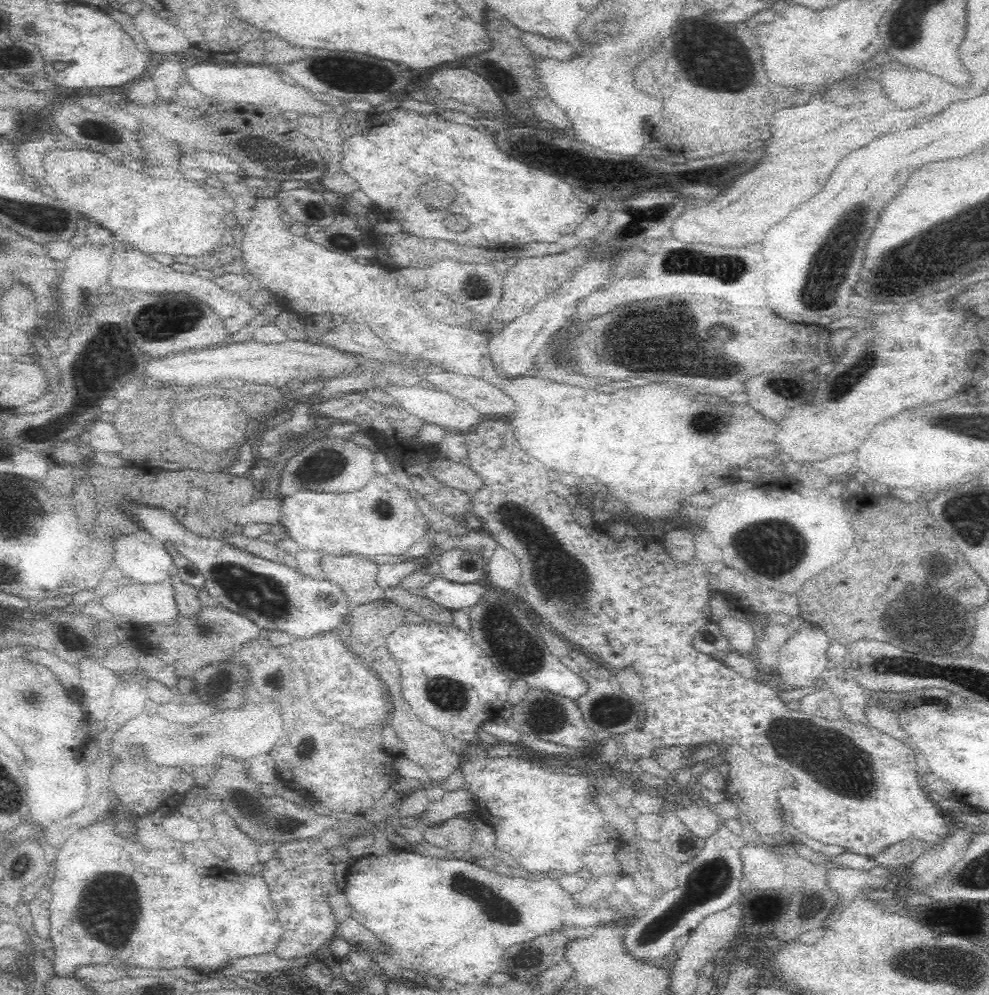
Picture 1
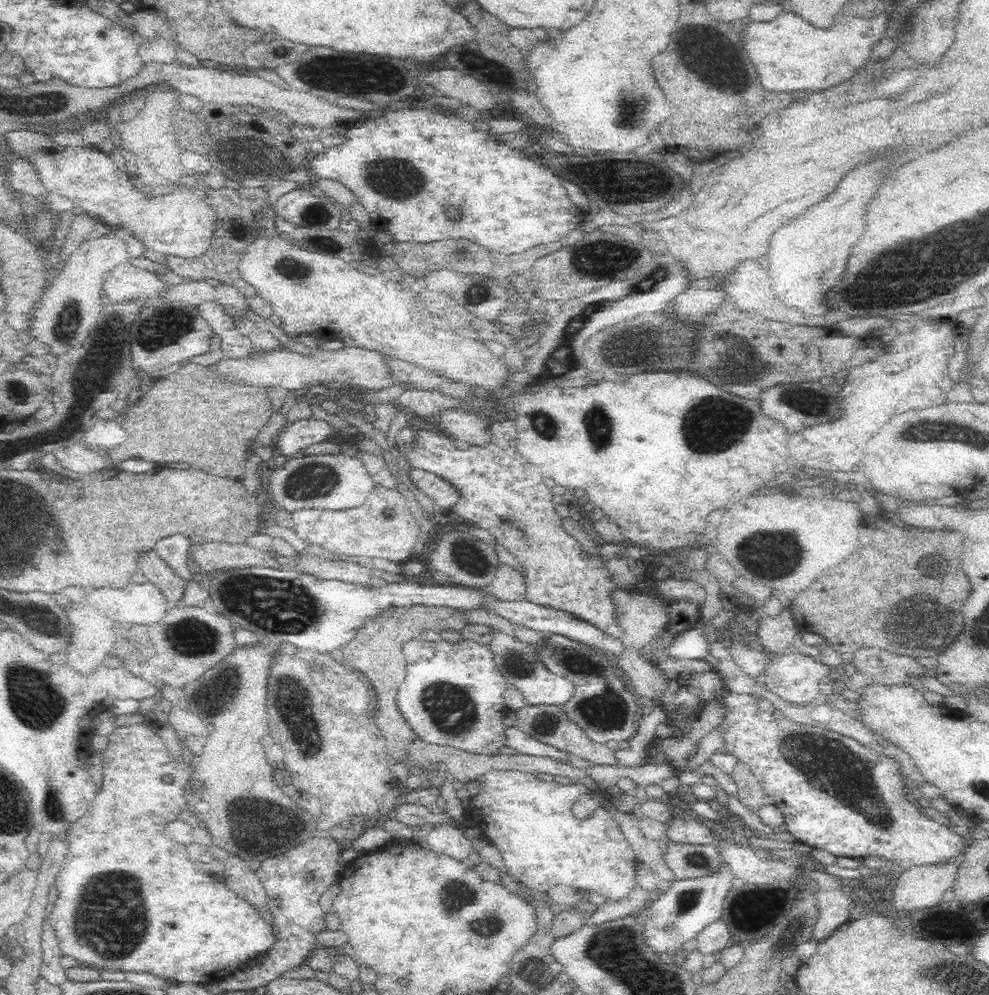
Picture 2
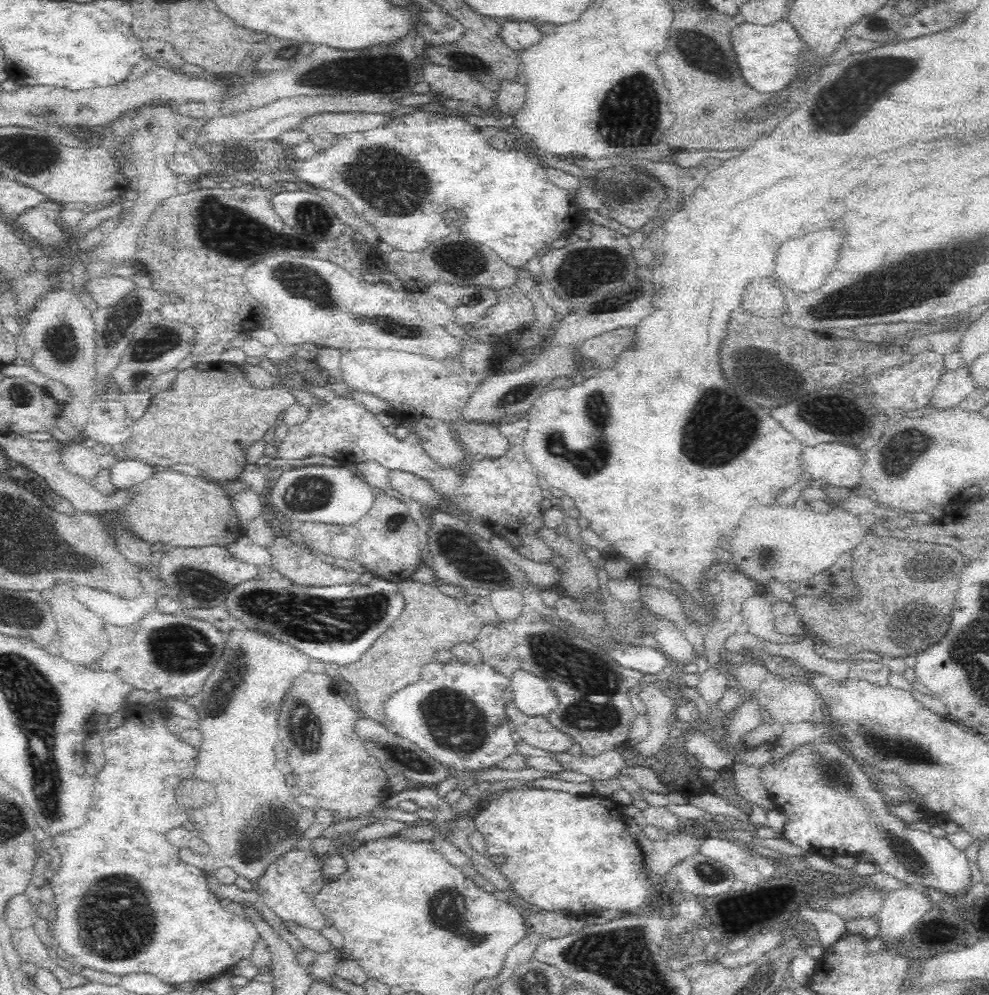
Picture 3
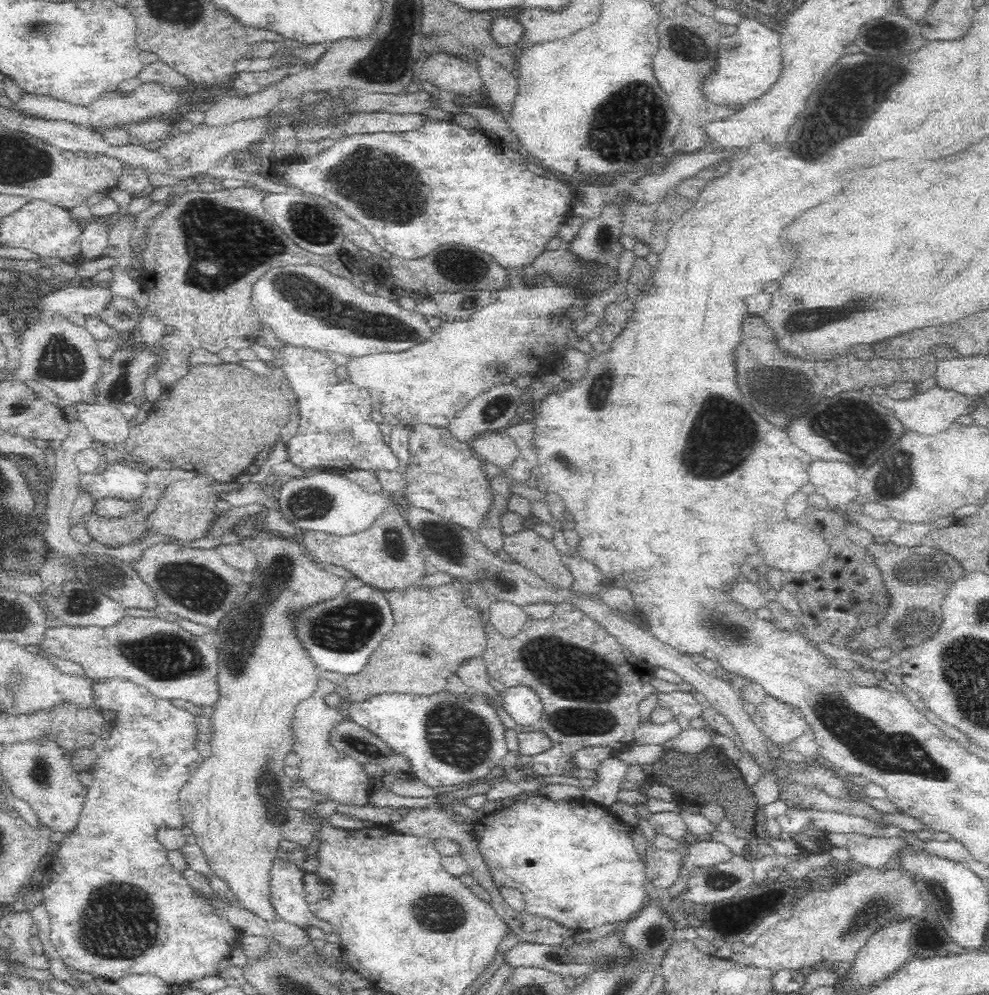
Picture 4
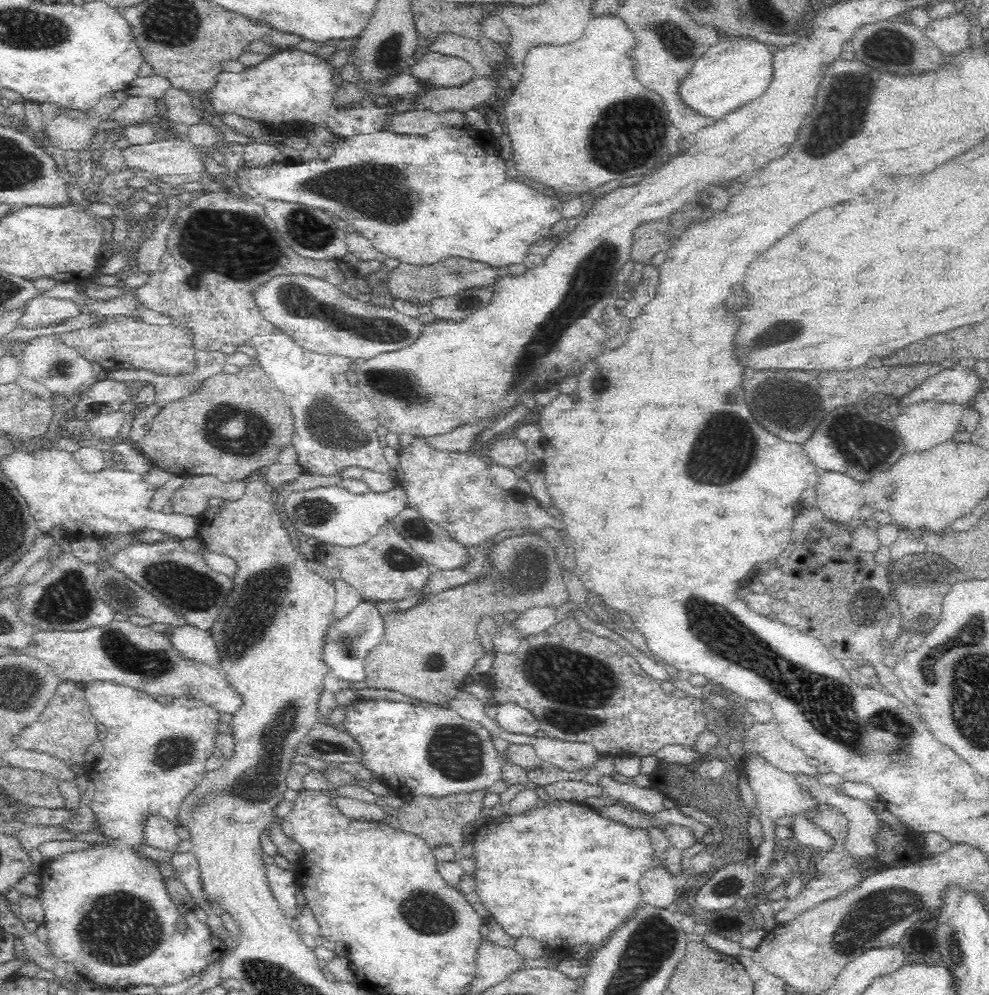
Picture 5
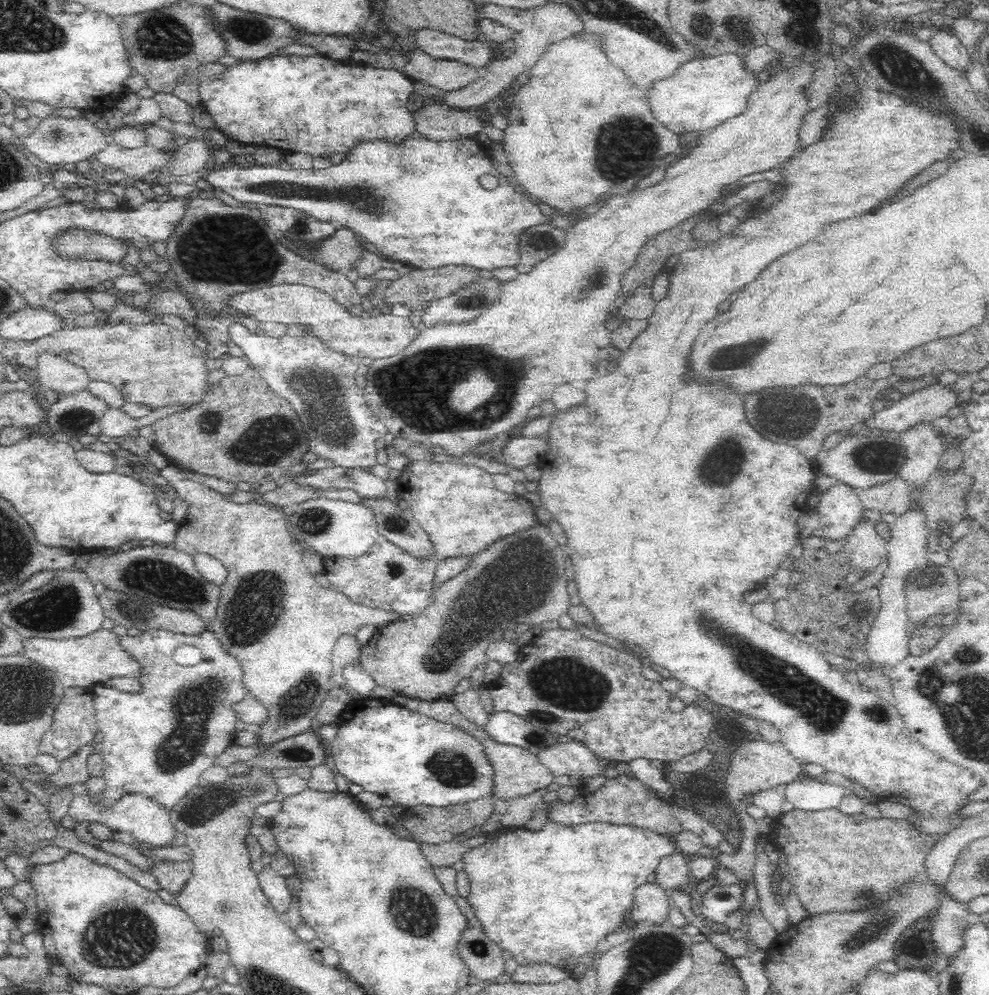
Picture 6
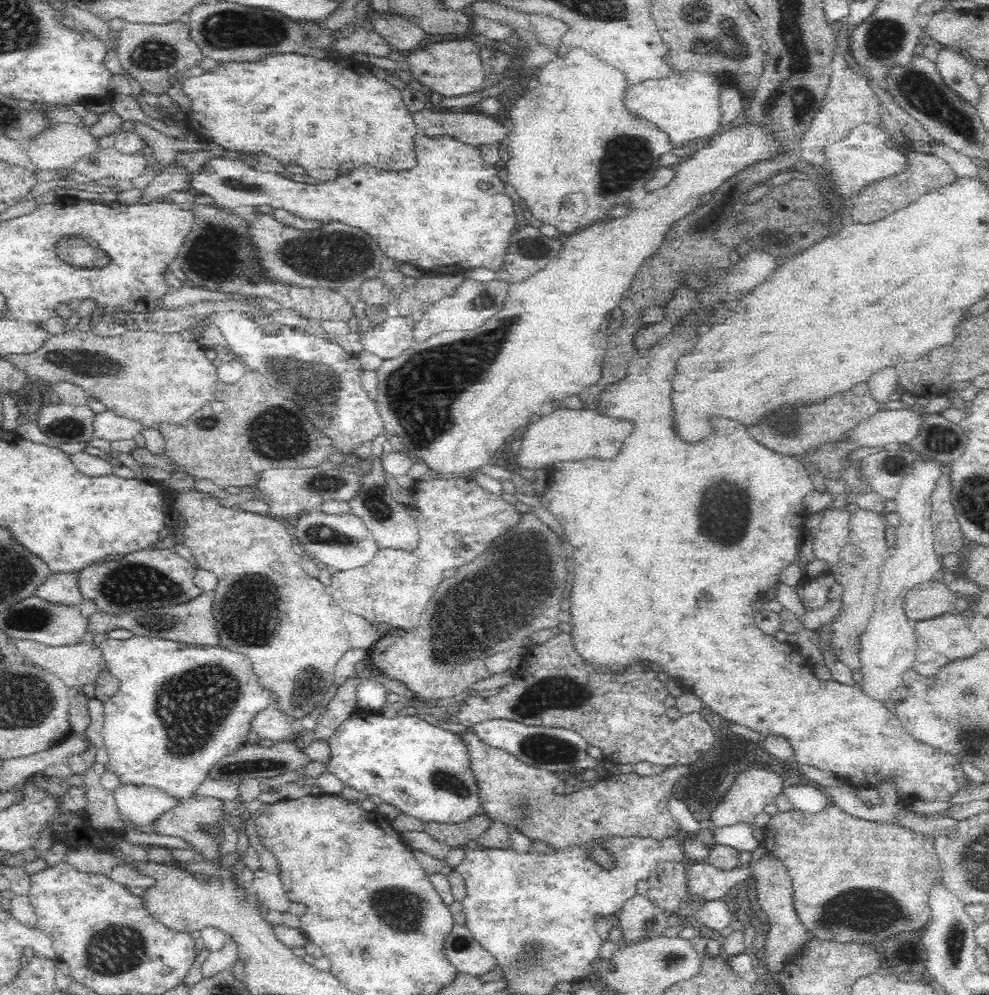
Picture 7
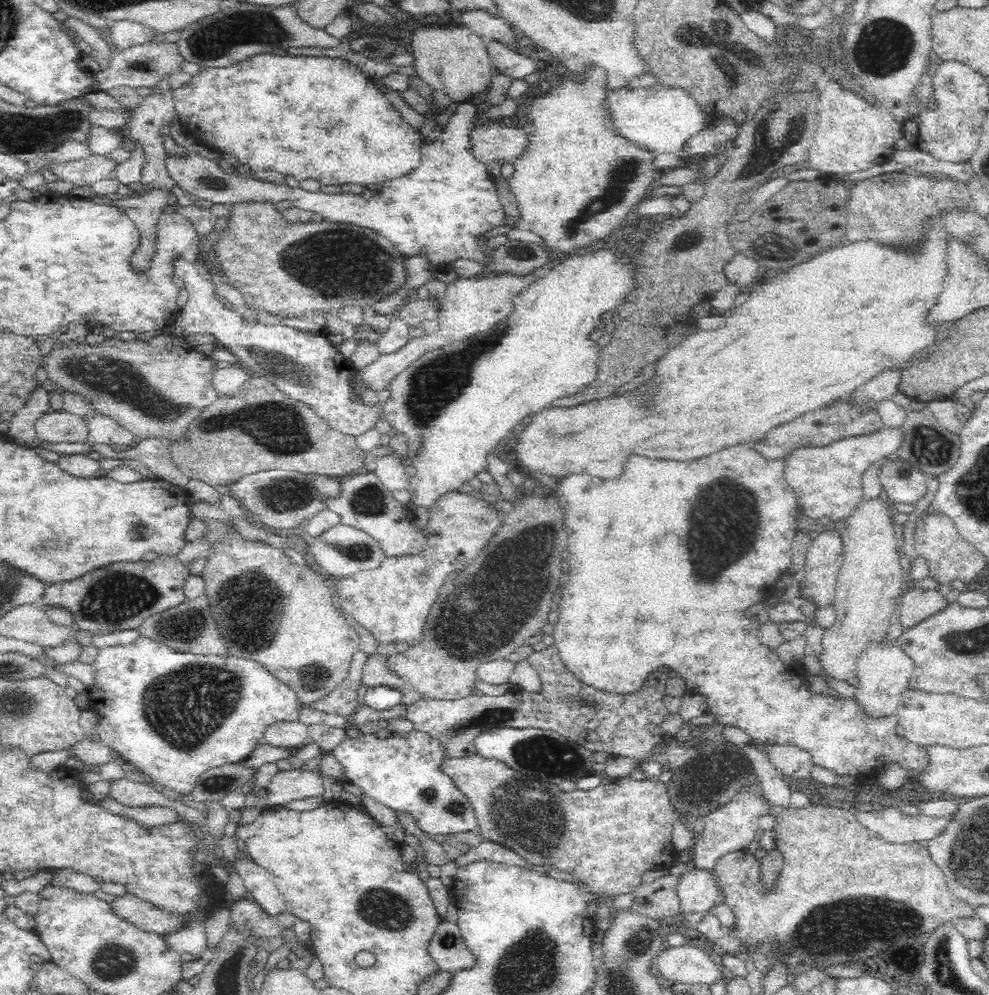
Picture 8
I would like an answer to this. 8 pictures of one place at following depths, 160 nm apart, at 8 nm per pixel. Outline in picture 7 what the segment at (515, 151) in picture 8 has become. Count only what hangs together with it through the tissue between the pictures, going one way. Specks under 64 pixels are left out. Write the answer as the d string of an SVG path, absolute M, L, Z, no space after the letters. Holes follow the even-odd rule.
M429 106L412 116L418 135L430 138L448 136L475 147L506 142L509 132L509 124L498 123L483 113L434 109Z

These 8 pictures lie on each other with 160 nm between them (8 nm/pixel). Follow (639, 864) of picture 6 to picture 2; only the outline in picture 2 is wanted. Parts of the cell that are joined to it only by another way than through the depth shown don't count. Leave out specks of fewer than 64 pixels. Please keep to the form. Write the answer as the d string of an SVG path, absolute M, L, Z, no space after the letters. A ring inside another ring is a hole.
M500 769L483 772L475 780L478 782L478 794L471 797L466 815L473 826L480 828L483 838L499 850L507 873L526 888L542 892L552 884L570 884L580 890L596 890L604 896L612 896L612 900L618 900L628 896L628 890L636 886L634 853L607 810L600 806L586 820L572 814L572 804L585 791L578 781L566 785L555 781L544 782L531 772Z

